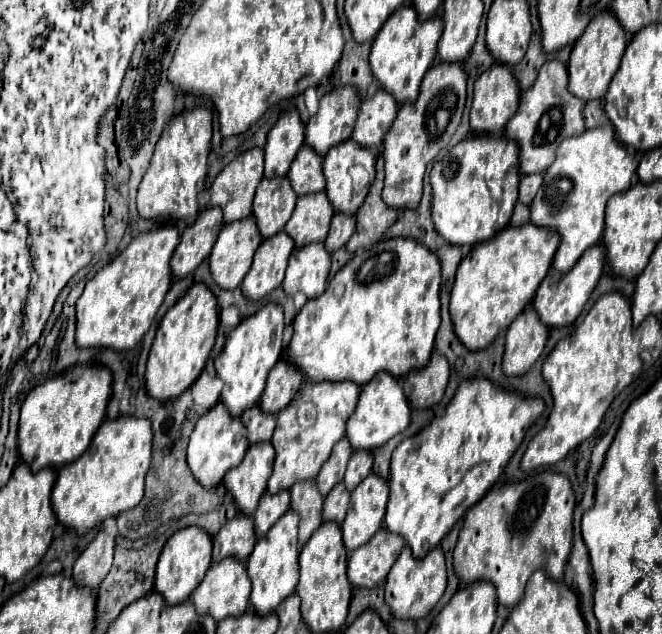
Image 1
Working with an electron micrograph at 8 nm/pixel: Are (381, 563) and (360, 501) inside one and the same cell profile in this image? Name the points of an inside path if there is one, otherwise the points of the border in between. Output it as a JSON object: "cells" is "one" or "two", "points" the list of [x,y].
{"cells":"two","points":[[349,554],[371,540],[383,526]]}

